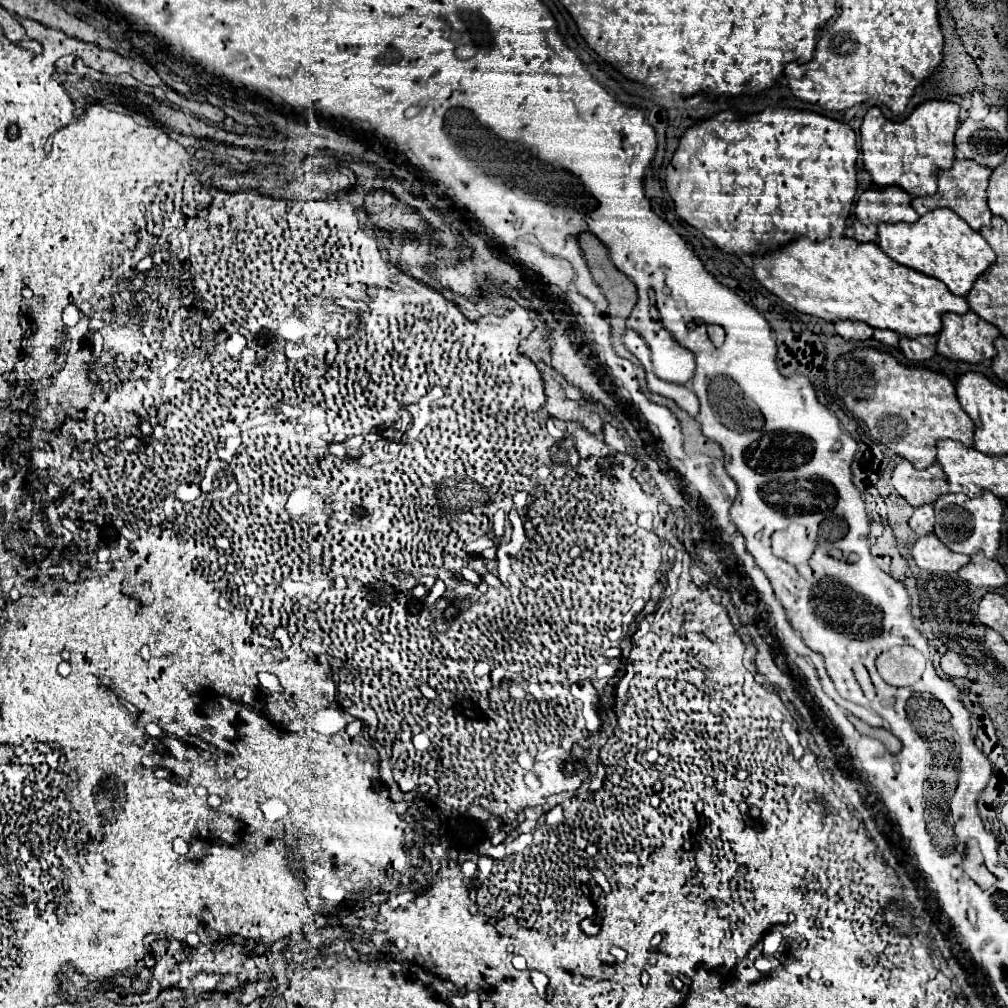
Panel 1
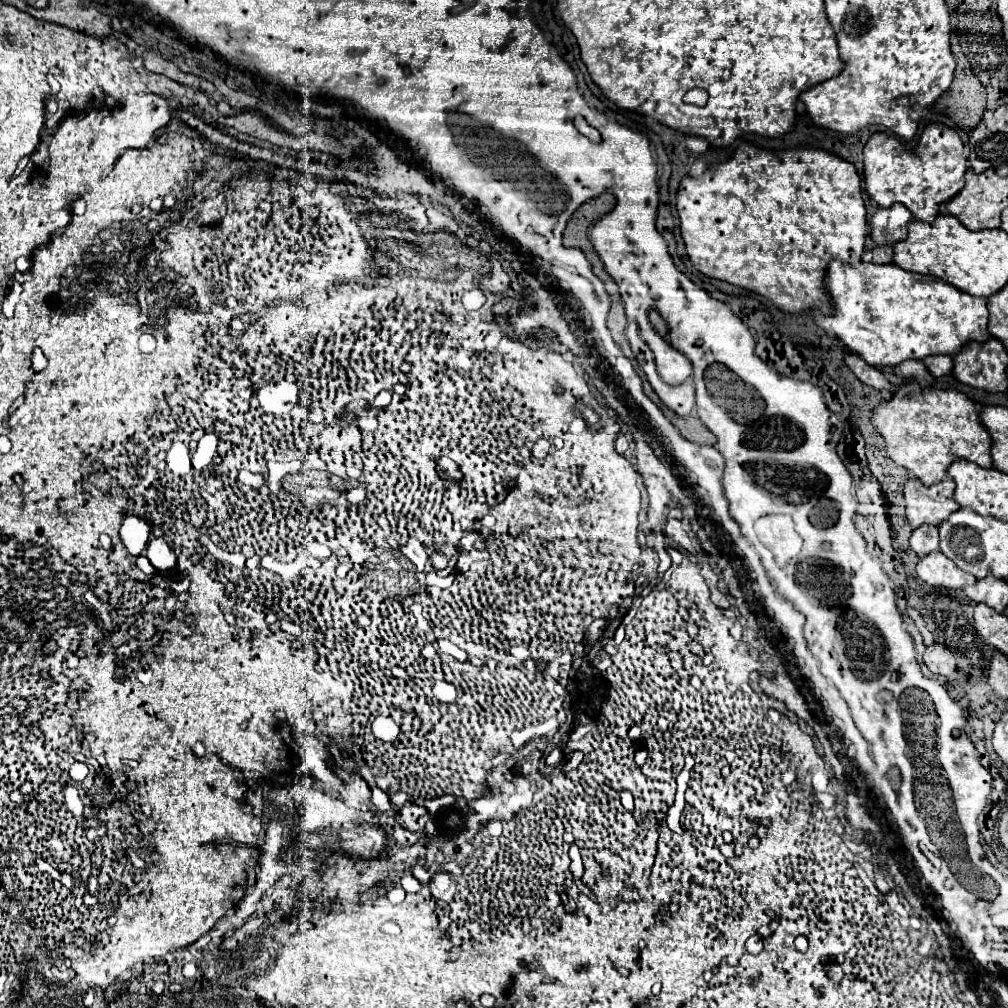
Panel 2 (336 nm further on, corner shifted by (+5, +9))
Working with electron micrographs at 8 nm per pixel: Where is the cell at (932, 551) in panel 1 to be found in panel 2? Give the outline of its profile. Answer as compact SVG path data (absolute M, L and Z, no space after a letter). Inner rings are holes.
M933 553L923 557L917 563L917 575L923 583L941 589L963 589L977 581L971 573L955 567L955 563L943 553Z

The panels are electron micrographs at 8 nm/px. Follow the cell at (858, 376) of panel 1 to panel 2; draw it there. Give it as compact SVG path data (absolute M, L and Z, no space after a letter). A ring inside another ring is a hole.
M919 383L903 385L889 401L873 411L873 425L887 443L887 455L901 467L909 469L923 485L935 485L947 477L953 461L965 459L979 467L993 467L993 439L979 419L975 403L953 389L921 389Z

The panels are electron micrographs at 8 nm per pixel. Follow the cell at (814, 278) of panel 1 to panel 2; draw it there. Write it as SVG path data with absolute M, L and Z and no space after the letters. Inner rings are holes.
M833 261L825 279L825 287L835 305L835 315L825 317L813 311L815 323L825 331L835 333L849 351L857 353L873 367L893 367L901 361L923 359L927 355L957 355L971 341L983 343L989 339L987 299L967 295L939 279L907 273L899 265L875 265L865 261L857 265L841 265L839 261Z

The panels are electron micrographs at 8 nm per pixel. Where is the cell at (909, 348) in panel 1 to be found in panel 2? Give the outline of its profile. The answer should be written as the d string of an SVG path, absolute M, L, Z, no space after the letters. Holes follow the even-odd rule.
M931 355L931 357L923 359L923 363L933 377L951 375L951 371L953 371L953 359L949 355Z

